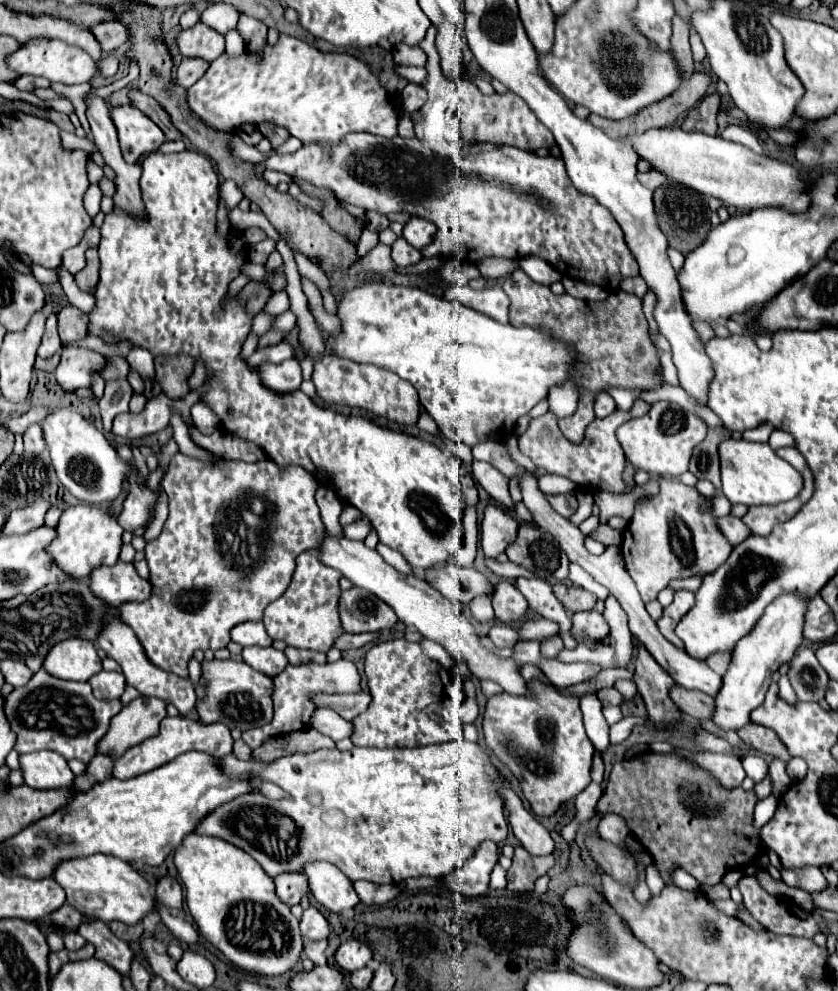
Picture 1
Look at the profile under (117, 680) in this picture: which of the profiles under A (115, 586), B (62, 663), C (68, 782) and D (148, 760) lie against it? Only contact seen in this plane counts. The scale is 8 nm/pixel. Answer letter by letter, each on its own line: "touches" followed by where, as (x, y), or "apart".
A: apart
B: touches (94, 674)
C: apart
D: apart

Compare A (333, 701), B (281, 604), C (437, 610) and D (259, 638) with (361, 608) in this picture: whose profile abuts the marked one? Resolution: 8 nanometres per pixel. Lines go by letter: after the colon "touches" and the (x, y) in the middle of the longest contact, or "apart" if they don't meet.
A: apart
B: touches (339, 613)
C: touches (379, 598)
D: apart

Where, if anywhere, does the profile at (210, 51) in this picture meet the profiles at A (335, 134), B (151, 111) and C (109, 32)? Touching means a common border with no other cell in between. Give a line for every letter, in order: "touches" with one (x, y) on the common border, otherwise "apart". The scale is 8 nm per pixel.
A: touches (217, 56)
B: apart
C: apart

